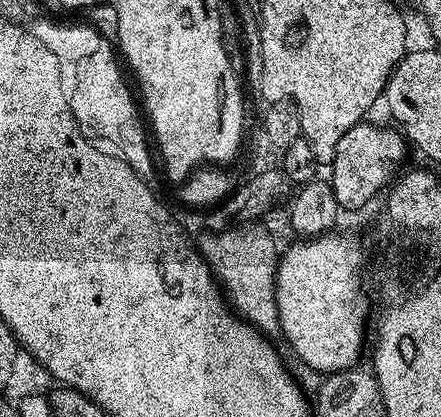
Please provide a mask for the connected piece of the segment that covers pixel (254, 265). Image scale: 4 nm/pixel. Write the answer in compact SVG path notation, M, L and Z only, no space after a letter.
M266 226L255 231L233 232L219 241L199 244L198 250L207 261L216 282L220 284L227 302L239 318L249 322L262 333L279 332L280 318L276 304L276 264L278 247Z

